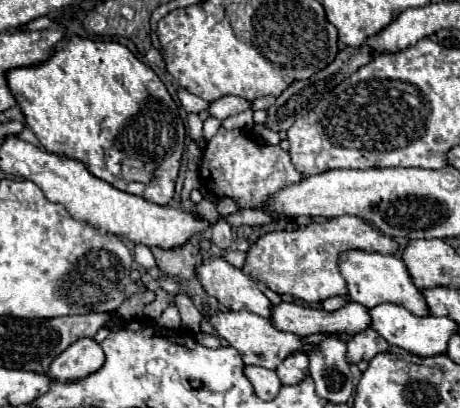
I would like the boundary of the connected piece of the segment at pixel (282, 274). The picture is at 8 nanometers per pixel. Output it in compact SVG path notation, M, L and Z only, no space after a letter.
M342 215L322 223L312 223L300 231L276 231L260 237L250 249L244 271L268 285L274 293L286 293L308 303L320 303L332 295L346 295L346 281L338 271L338 255L348 249L364 249L376 253L394 253L398 243L376 231L360 217Z

